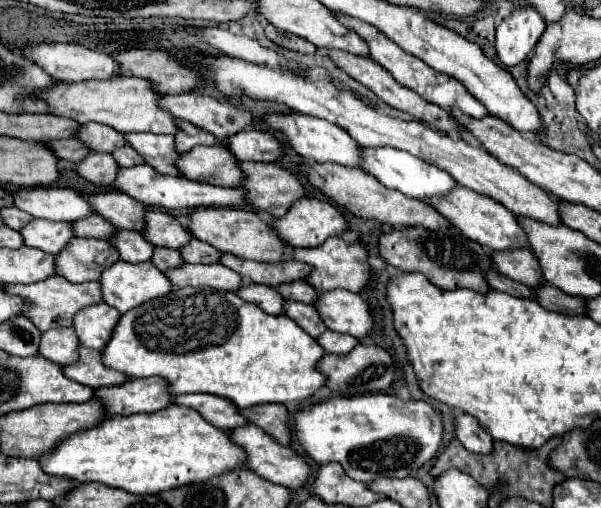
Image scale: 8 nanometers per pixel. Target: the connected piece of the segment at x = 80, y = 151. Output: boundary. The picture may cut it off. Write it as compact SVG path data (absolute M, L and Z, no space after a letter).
M65 138L65 140L53 140L47 144L59 160L65 160L69 164L81 162L91 150L89 146L81 146L81 142L77 142L77 138Z

